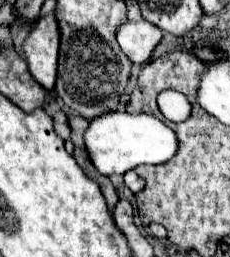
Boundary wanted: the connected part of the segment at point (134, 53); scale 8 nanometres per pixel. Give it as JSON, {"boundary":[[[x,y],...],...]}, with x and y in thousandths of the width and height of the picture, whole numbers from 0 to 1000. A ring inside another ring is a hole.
{"boundary":[[[552,82],[509,121],[509,160],[535,206],[596,253],[630,253],[657,237],[657,206],[700,167],[700,152],[709,152],[700,113],[639,82],[604,89]]]}

